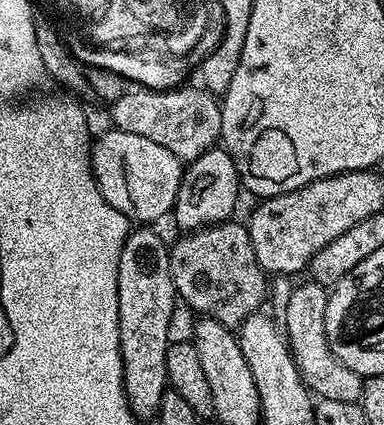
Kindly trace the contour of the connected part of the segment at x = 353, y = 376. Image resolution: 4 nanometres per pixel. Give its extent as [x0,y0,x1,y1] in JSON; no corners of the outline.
[282,282,365,403]

